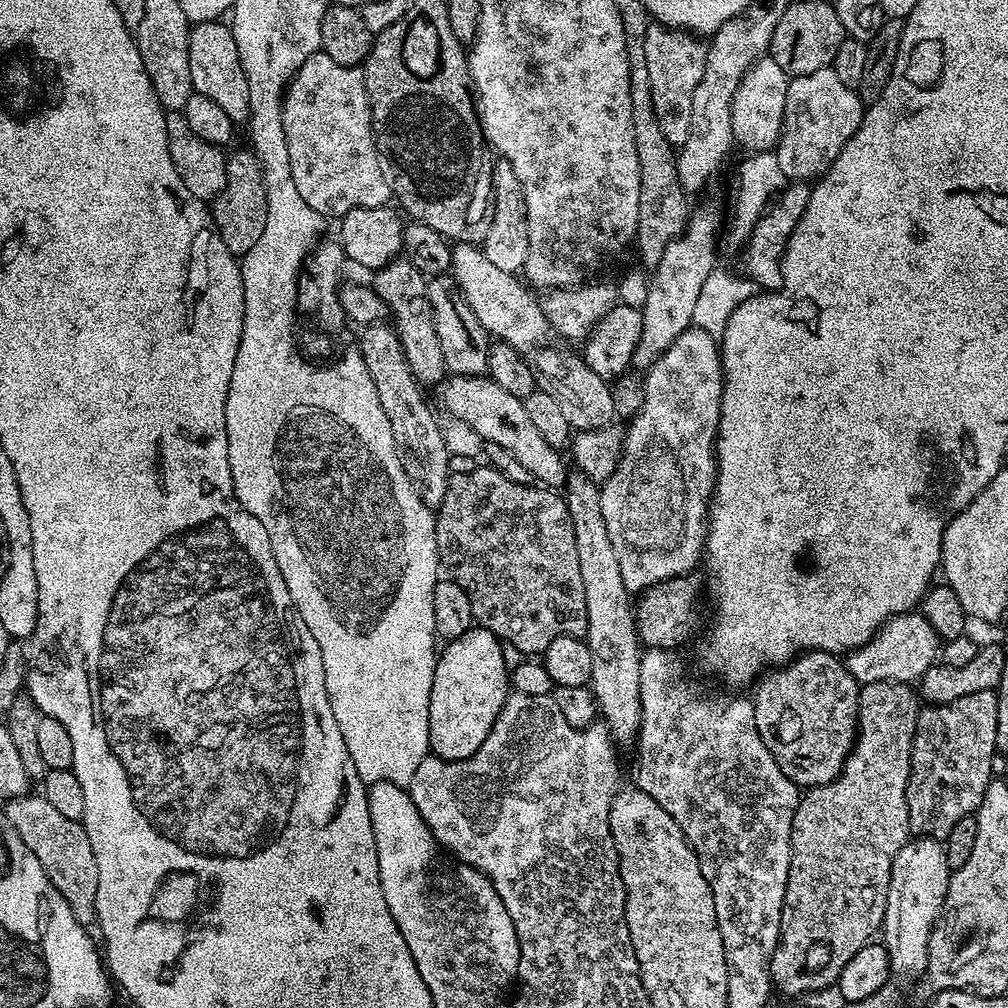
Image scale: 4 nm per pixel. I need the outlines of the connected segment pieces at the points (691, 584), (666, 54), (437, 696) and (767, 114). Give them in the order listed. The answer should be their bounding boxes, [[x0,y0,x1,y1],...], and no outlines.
[[634,574,705,650],[645,22,708,146],[428,626,510,760],[730,55,789,153]]

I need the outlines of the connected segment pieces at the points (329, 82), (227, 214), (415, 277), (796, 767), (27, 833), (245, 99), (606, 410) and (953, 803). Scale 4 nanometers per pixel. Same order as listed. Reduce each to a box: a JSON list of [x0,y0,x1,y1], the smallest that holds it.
[[282,50,393,218],[210,152,266,258],[371,258,446,385],[751,652,861,790],[2,794,98,926],[188,20,250,125],[530,347,616,432],[906,690,998,841]]

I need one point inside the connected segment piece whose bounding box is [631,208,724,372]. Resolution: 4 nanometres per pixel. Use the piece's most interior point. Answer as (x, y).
(676, 282)

